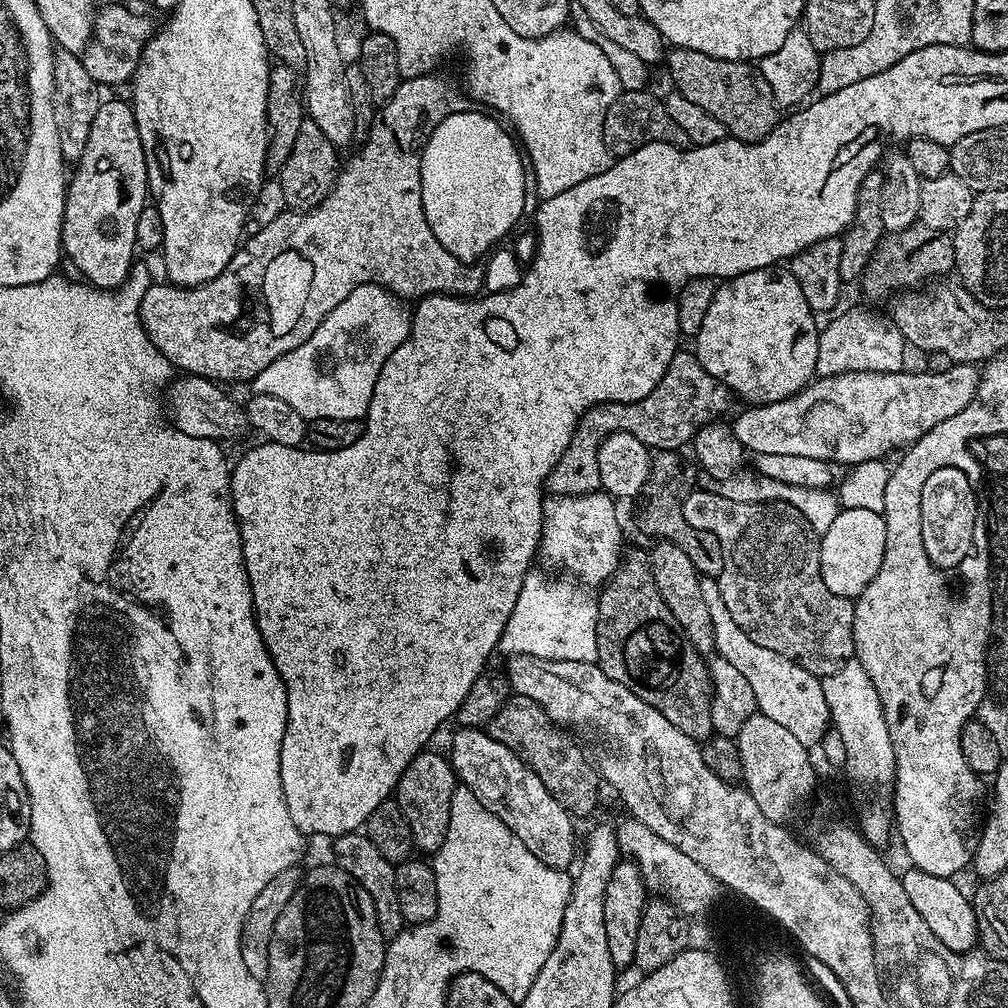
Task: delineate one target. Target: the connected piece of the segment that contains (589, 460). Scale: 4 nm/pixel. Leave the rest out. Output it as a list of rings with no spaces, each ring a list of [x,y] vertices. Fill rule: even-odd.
[[[677,351],[670,362],[662,382],[638,402],[623,404],[595,404],[578,422],[566,454],[558,458],[558,466],[550,470],[547,491],[554,496],[581,496],[600,491],[598,478],[598,446],[615,431],[635,432],[640,439],[647,440],[651,448],[662,452],[680,450],[695,436],[697,428],[709,418],[716,418],[719,412],[727,410],[734,403],[731,390],[718,378],[714,378],[698,362],[691,351]]]

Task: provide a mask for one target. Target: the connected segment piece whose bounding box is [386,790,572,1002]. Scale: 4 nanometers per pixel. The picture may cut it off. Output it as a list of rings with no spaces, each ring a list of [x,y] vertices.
[[[457,790],[452,793],[450,826],[446,830],[446,838],[442,842],[442,846],[431,857],[430,863],[438,886],[436,916],[425,924],[413,924],[405,927],[397,936],[391,937],[387,941],[386,951],[392,955],[392,964],[400,964],[400,972],[416,972],[416,988],[428,988],[428,994],[448,994],[448,986],[452,982],[452,977],[469,970],[482,970],[482,975],[499,986],[506,994],[506,998],[517,1002],[524,1001],[526,994],[530,994],[530,986],[534,986],[534,978],[538,978],[538,970],[542,970],[546,958],[550,958],[550,950],[554,950],[556,945],[564,913],[560,909],[560,904],[566,904],[570,898],[572,876],[567,871],[551,868],[546,866],[546,862],[534,858],[534,854],[530,854],[530,850],[526,850],[526,842],[522,842],[522,838],[518,838],[518,834],[514,834],[508,829],[493,812],[486,810],[486,806],[473,792],[467,790]]]

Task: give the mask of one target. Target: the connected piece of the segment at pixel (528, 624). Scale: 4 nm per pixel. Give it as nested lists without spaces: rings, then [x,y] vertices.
[[[536,566],[526,574],[514,614],[510,614],[510,622],[502,626],[499,651],[505,652],[508,658],[533,656],[547,660],[596,663],[596,600],[588,597],[579,583],[568,578],[559,580],[562,579],[559,575],[543,570],[548,571]]]

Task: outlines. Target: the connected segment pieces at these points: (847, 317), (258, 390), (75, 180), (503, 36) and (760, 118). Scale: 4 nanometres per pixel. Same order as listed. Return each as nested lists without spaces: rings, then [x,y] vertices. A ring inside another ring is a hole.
[[[852,308],[841,316],[833,315],[828,325],[820,328],[818,338],[818,362],[816,376],[837,376],[847,372],[898,372],[905,367],[904,335],[897,330],[891,319],[875,316]]]
[[[359,284],[294,350],[282,354],[262,374],[250,381],[251,391],[255,394],[274,394],[274,398],[282,398],[282,402],[290,404],[312,404],[312,412],[366,412],[370,406],[370,398],[374,394],[374,382],[378,382],[378,374],[382,366],[386,366],[386,358],[406,342],[408,331],[412,325],[410,308],[401,297],[395,296],[381,284]]]
[[[105,99],[101,103],[98,114],[94,114],[94,123],[90,125],[86,150],[82,152],[82,158],[75,161],[74,168],[76,173],[73,176],[71,173],[64,194],[60,239],[63,255],[93,288],[118,290],[132,269],[132,255],[138,252],[134,238],[138,214],[142,214],[144,205],[150,200],[142,138],[127,99]]]
[[[500,19],[500,52],[504,52],[504,80],[508,80],[508,84],[496,80],[496,88],[488,88],[492,100],[483,104],[485,109],[496,114],[504,111],[512,119],[511,127],[530,165],[534,192],[540,200],[554,198],[554,194],[562,194],[562,190],[570,190],[570,186],[578,186],[578,182],[586,182],[586,178],[594,178],[594,174],[602,174],[610,166],[610,153],[604,144],[604,119],[606,110],[610,110],[622,91],[618,74],[602,50],[583,31],[571,32],[570,29],[565,26],[559,32],[535,40],[514,34],[506,21]],[[540,156],[556,156],[556,160],[540,160]]]
[[[675,46],[667,49],[667,64],[671,87],[680,92],[682,98],[690,98],[690,102],[702,106],[706,114],[714,114],[714,118],[726,126],[731,139],[753,144],[776,129],[778,105],[770,90],[770,82],[762,78],[759,67],[743,60],[723,60],[702,54],[702,50]]]

